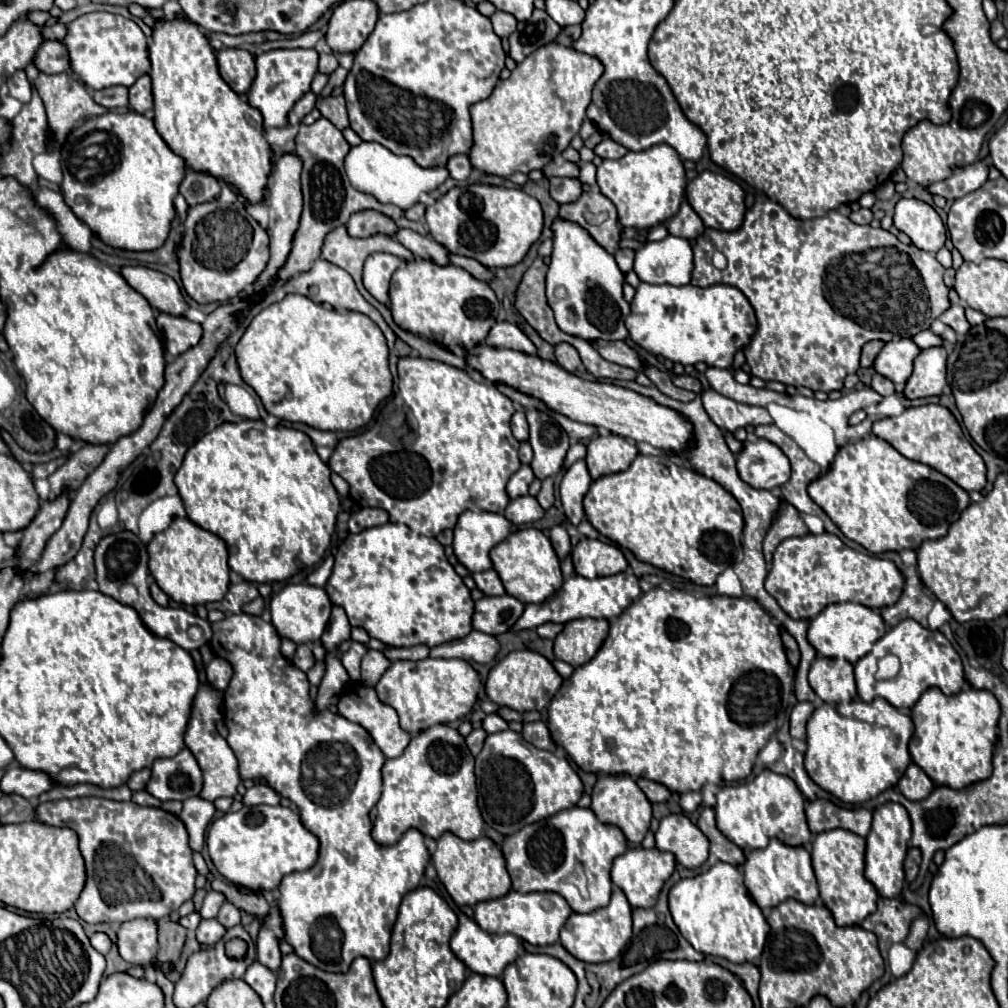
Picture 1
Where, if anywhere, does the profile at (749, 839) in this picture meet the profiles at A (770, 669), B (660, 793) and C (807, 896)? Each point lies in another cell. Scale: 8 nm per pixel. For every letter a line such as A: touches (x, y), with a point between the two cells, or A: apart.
A: touches (735, 782)
B: apart
C: touches (778, 840)

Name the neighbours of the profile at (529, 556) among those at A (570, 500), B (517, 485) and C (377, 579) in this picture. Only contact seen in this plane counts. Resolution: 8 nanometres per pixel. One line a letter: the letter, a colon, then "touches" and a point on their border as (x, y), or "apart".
A: apart
B: apart
C: apart

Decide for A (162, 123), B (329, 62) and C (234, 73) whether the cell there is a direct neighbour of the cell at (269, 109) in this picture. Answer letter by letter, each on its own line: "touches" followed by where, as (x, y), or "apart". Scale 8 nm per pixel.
A: touches (259, 113)
B: touches (318, 62)
C: touches (254, 77)

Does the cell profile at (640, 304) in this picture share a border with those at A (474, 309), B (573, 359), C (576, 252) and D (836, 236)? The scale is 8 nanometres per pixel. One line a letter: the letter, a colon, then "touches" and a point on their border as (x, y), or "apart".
A: apart
B: apart
C: touches (624, 321)
D: touches (744, 296)

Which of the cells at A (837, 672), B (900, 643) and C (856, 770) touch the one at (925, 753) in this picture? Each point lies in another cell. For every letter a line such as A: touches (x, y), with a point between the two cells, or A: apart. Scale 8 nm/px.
A: apart
B: touches (940, 690)
C: touches (911, 736)

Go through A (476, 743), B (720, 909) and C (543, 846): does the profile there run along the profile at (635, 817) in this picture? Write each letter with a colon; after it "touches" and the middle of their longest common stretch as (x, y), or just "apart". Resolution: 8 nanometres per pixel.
A: apart
B: apart
C: touches (608, 823)

